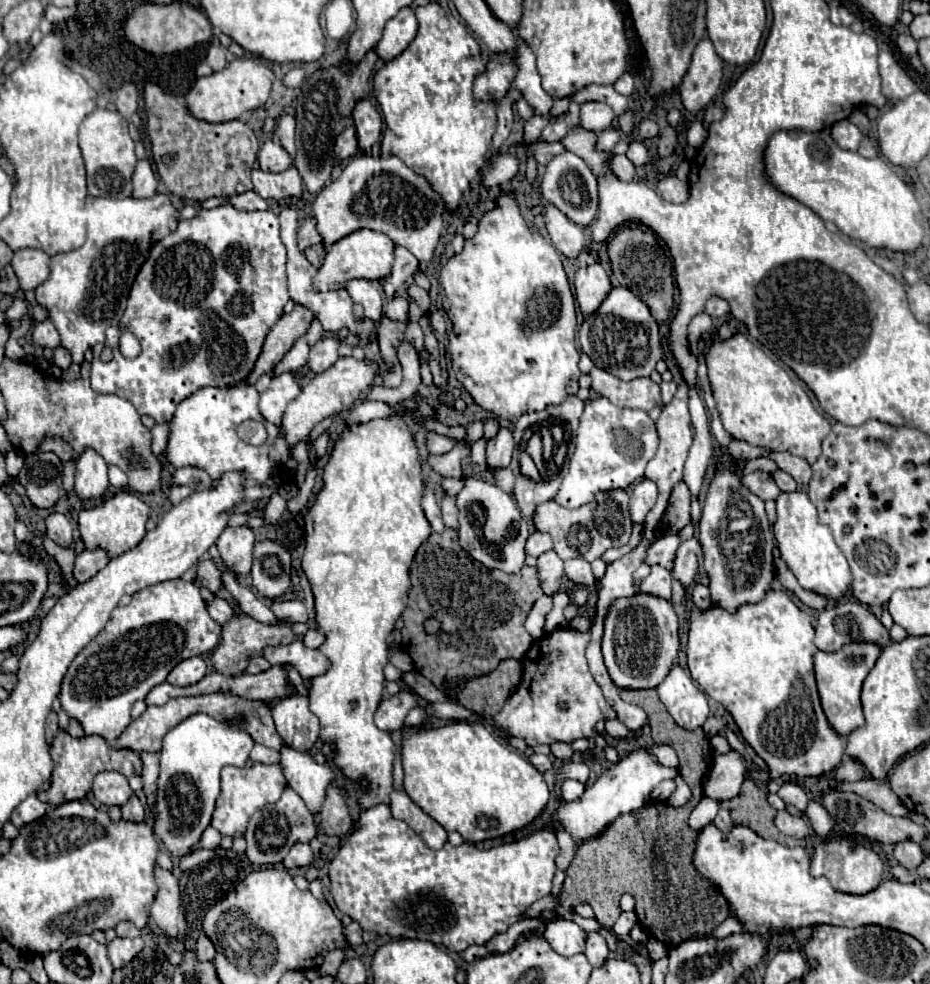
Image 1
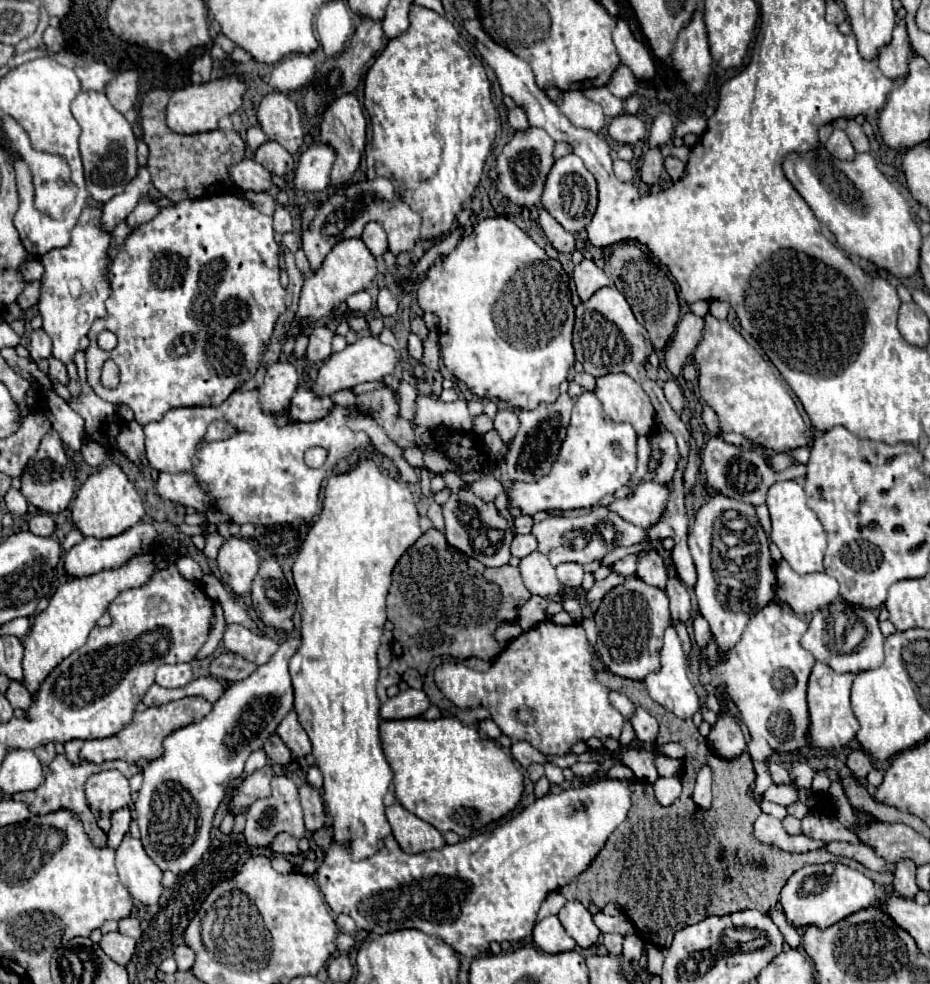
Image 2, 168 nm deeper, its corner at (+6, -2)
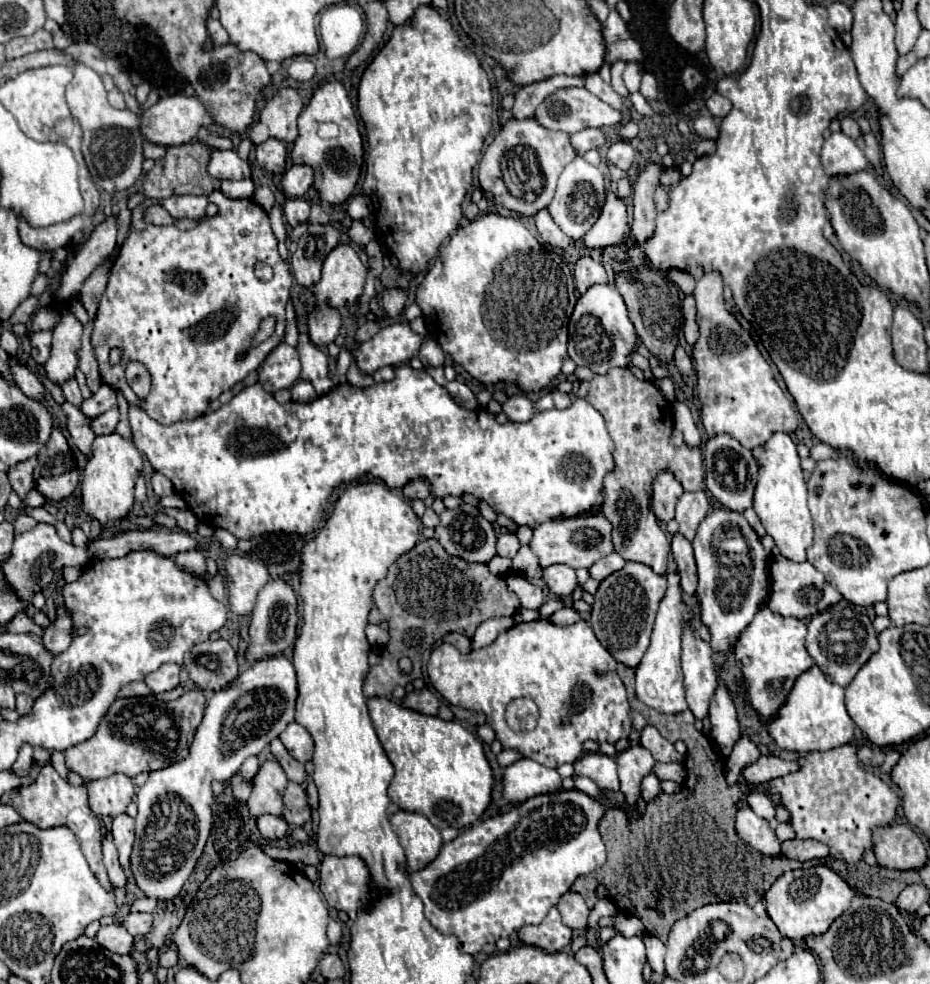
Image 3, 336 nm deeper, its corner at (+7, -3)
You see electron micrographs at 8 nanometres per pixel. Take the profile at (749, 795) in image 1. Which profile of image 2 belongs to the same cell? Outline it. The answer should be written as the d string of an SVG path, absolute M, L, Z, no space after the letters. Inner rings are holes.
M608 670L596 672L596 680L604 686L628 696L634 704L648 710L660 724L658 744L664 742L680 742L686 748L684 758L684 774L682 774L682 796L672 806L660 806L652 784L636 782L632 784L632 808L628 818L612 832L606 840L606 846L598 854L598 858L590 864L586 872L582 872L574 882L566 884L558 892L566 896L566 900L580 900L584 906L594 902L604 908L608 902L616 902L624 914L634 922L644 940L654 942L662 948L670 948L672 936L676 930L696 924L712 914L730 914L744 908L756 908L760 912L768 912L778 904L780 888L792 875L794 870L807 864L824 864L824 862L840 862L850 868L864 872L872 882L880 886L888 886L894 880L894 872L874 872L858 864L850 858L832 858L832 854L824 850L812 850L800 854L780 852L778 848L770 848L760 844L752 834L752 824L760 814L760 806L754 800L752 784L756 780L754 766L750 762L750 754L744 752L734 760L718 758L706 738L698 734L692 718L680 720L672 716L660 704L652 702L642 680L628 680L616 676ZM694 744L696 750L694 750ZM702 766L712 768L712 806L702 810L692 802L692 790L696 782L696 774ZM650 820L650 824L646 824ZM694 850L694 858L692 858ZM770 856L776 856L772 860ZM758 864L758 866L756 866ZM616 868L616 872L614 872ZM646 870L646 876L644 876ZM662 876L662 878L660 878ZM644 884L648 886L644 894ZM660 902L664 914L660 918ZM696 906L696 910L694 910Z

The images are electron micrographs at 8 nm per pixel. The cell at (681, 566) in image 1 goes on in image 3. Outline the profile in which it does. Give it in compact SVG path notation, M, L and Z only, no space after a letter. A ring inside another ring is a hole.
M691 627L683 629L681 637L683 655L681 655L681 667L685 675L685 691L687 691L687 703L693 711L696 719L703 719L709 709L709 699L717 685L717 673L711 661L711 649L709 642L701 641Z

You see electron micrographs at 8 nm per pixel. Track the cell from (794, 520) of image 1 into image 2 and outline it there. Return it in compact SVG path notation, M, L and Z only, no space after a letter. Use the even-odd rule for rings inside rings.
M782 480L770 486L766 496L766 506L770 510L772 520L772 542L780 548L782 558L790 564L790 568L798 574L808 572L824 572L822 558L826 550L826 532L816 518L816 514L806 504L806 492L804 488L794 480Z

